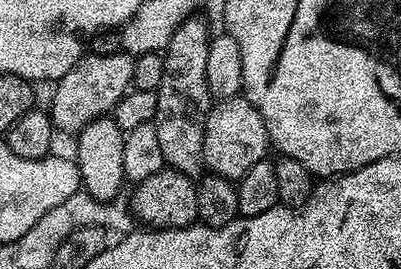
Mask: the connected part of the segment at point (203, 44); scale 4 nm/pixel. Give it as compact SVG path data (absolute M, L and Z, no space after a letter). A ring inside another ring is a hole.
M206 19L186 20L168 42L163 56L165 74L161 74L161 86L156 92L157 110L153 121L164 165L192 178L202 177L205 172L203 135L207 115L213 107L213 97L205 78L205 58L209 58L207 28Z

